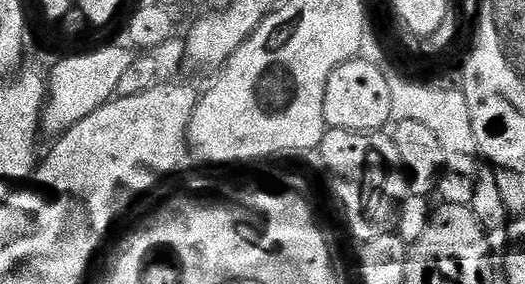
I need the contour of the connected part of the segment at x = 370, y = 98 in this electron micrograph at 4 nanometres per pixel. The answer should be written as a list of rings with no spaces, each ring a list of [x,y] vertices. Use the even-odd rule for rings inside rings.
[[[356,59],[341,63],[329,75],[329,83],[325,87],[325,123],[333,129],[352,129],[354,133],[369,133],[384,128],[386,121],[392,120],[393,99],[389,95],[387,73],[374,60]]]

